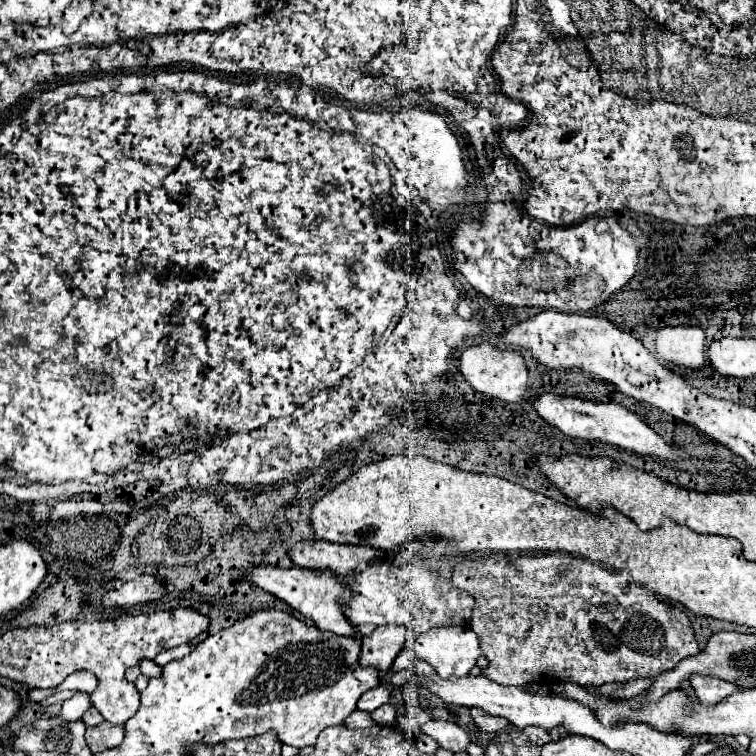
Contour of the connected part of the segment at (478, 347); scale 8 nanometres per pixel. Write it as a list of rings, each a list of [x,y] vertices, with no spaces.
[[[491,342],[473,344],[473,346],[463,350],[461,374],[477,392],[491,396],[491,398],[499,398],[503,402],[521,402],[525,392],[527,392],[527,388],[525,388],[527,366],[525,366],[523,356],[511,348],[497,348]]]

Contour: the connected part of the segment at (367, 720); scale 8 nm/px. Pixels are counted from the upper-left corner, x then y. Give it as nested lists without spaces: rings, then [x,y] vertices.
[[[355,710],[353,714],[349,714],[343,722],[347,728],[367,728],[367,726],[373,726],[375,722],[371,720],[371,714],[363,712],[363,710]]]

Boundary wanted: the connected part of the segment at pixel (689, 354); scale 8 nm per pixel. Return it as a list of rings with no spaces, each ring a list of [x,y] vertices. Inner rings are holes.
[[[667,326],[657,334],[655,354],[665,364],[701,368],[705,364],[705,332],[699,326]],[[663,350],[667,350],[667,356]]]

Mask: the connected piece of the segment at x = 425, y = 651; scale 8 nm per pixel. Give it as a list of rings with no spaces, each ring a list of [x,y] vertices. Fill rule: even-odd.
[[[441,626],[419,634],[417,658],[429,662],[441,678],[467,676],[481,656],[479,638],[469,626]]]

